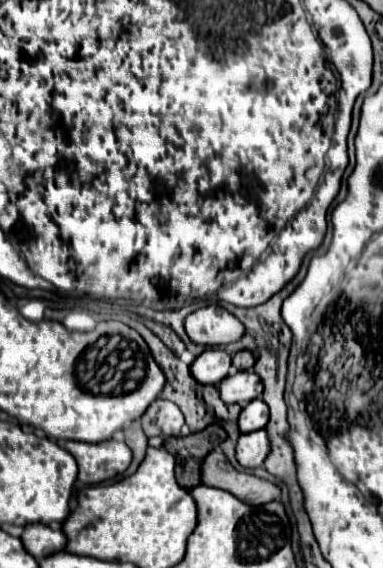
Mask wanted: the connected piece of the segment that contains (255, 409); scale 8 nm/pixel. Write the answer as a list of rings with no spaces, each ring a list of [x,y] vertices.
[[[253,399],[239,415],[239,431],[251,433],[263,429],[269,421],[269,407],[261,399]]]

